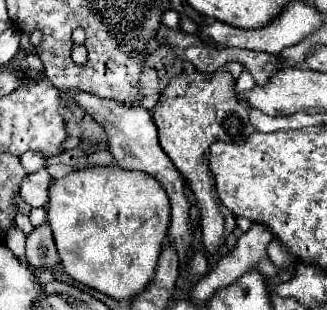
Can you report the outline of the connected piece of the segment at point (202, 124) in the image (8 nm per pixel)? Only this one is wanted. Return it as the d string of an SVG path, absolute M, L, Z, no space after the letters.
M227 71L217 73L199 73L193 75L179 73L163 91L159 103L153 109L153 121L159 129L159 143L163 151L169 155L173 165L179 169L179 173L189 183L189 189L195 195L201 219L201 241L209 255L217 253L229 235L231 229L231 213L221 205L217 191L215 191L215 179L209 171L209 145L215 141L225 143L245 143L245 139L255 131L255 127L249 123L247 107L241 105L237 99L237 93L231 87L233 77Z

